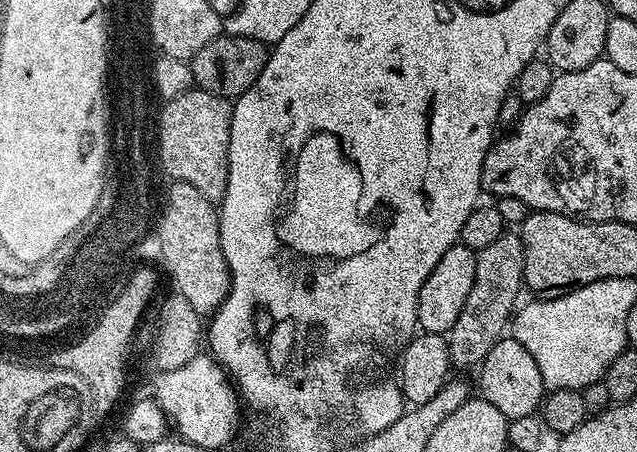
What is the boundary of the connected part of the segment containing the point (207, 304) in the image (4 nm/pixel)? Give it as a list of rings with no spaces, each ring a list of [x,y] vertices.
[[[174,184],[170,192],[166,217],[156,222],[162,258],[161,269],[174,281],[173,289],[196,308],[203,316],[213,315],[230,295],[230,269],[224,260],[224,248],[220,244],[220,224],[215,203],[210,202],[192,184]]]

